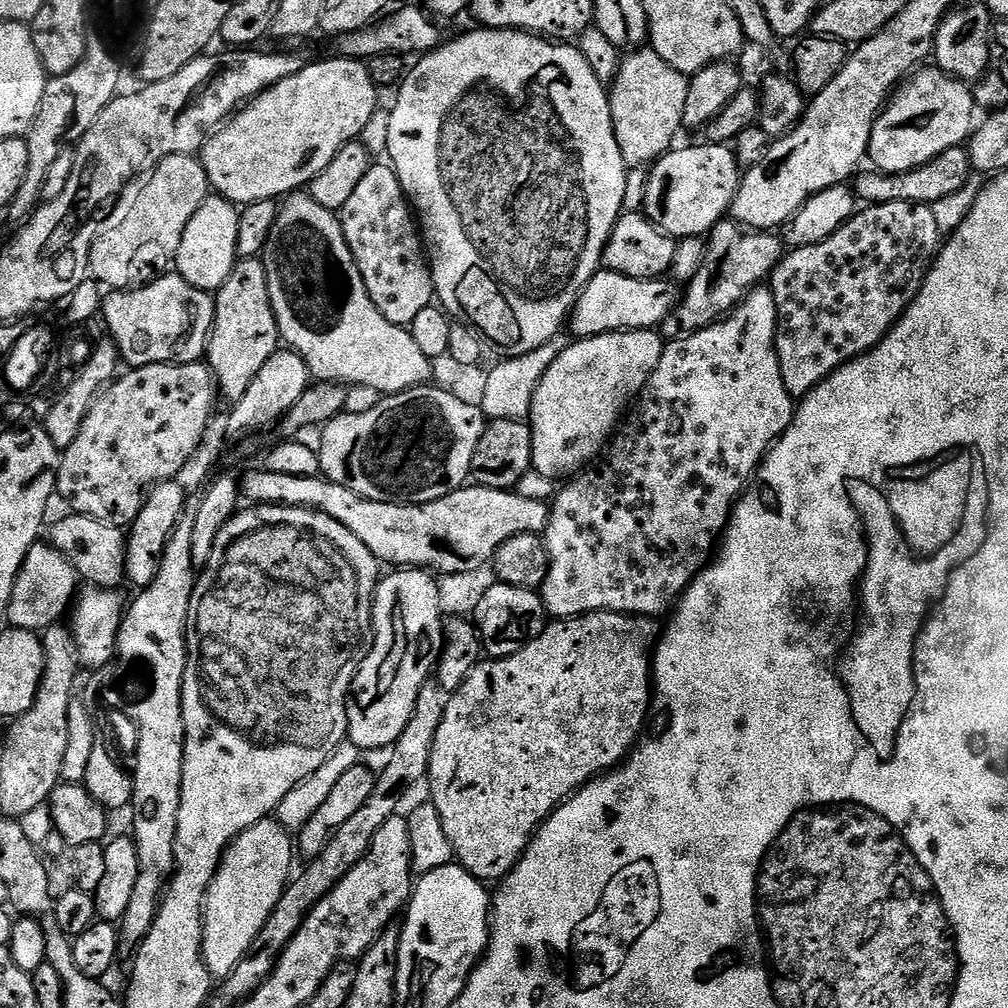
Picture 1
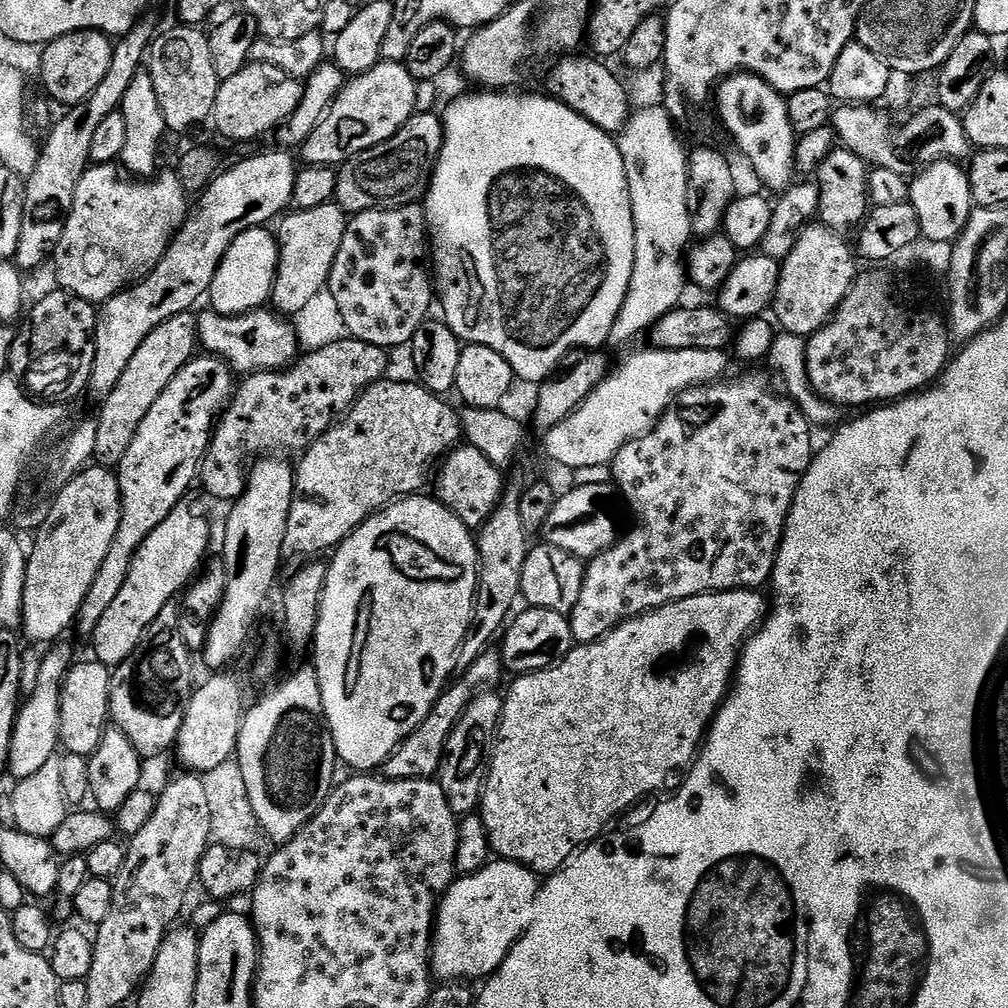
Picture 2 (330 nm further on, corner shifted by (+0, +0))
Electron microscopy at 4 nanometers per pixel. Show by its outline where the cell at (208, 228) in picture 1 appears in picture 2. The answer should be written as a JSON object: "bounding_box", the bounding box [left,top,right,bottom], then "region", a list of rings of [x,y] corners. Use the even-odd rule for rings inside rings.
{"bounding_box":[210,227,280,316],"region":[[[267,227],[251,228],[234,238],[214,274],[210,289],[211,311],[224,316],[237,316],[243,312],[255,312],[269,303],[280,261],[280,245],[277,237],[273,233],[271,236],[268,231]]]}

